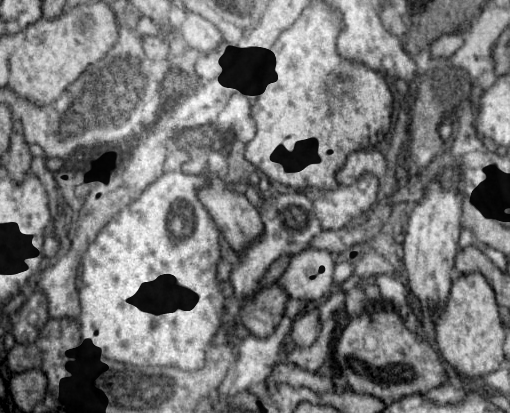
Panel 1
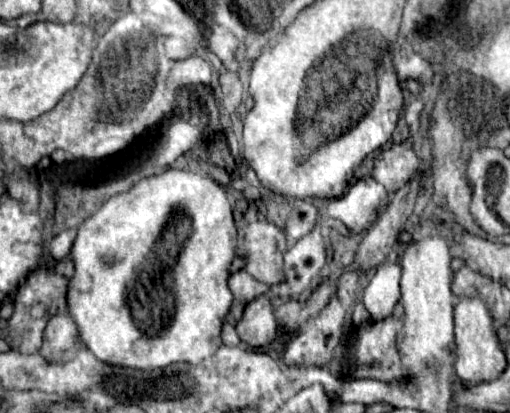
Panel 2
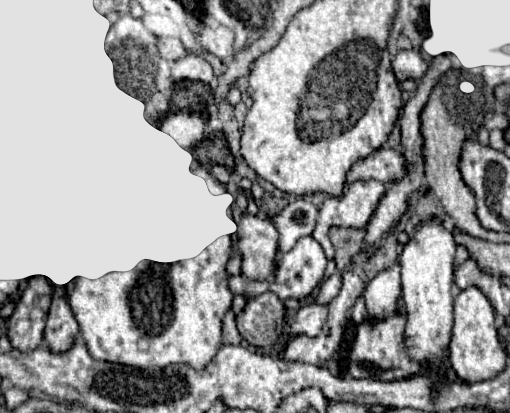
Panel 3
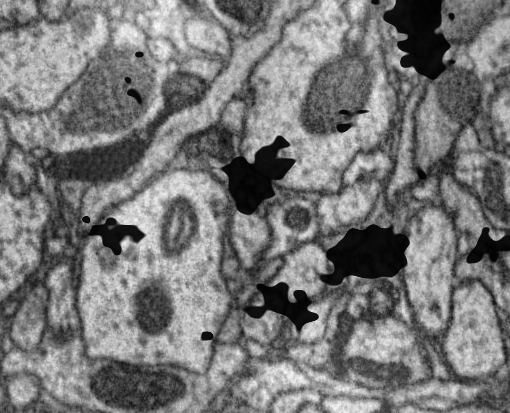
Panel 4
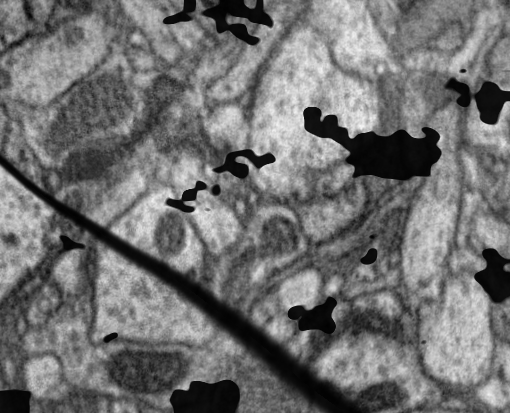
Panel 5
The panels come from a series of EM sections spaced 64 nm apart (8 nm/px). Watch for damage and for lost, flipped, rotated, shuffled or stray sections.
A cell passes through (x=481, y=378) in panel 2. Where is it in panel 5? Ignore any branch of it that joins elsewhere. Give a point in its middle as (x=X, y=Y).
(x=456, y=334)

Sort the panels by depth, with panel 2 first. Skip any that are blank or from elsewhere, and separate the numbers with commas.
2, 3, 4, 1, 5

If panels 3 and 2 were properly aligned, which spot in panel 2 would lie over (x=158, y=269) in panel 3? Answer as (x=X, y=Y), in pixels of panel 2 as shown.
(x=158, y=269)

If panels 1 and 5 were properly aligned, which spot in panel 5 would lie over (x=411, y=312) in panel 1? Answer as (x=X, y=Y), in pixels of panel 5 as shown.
(x=399, y=327)

